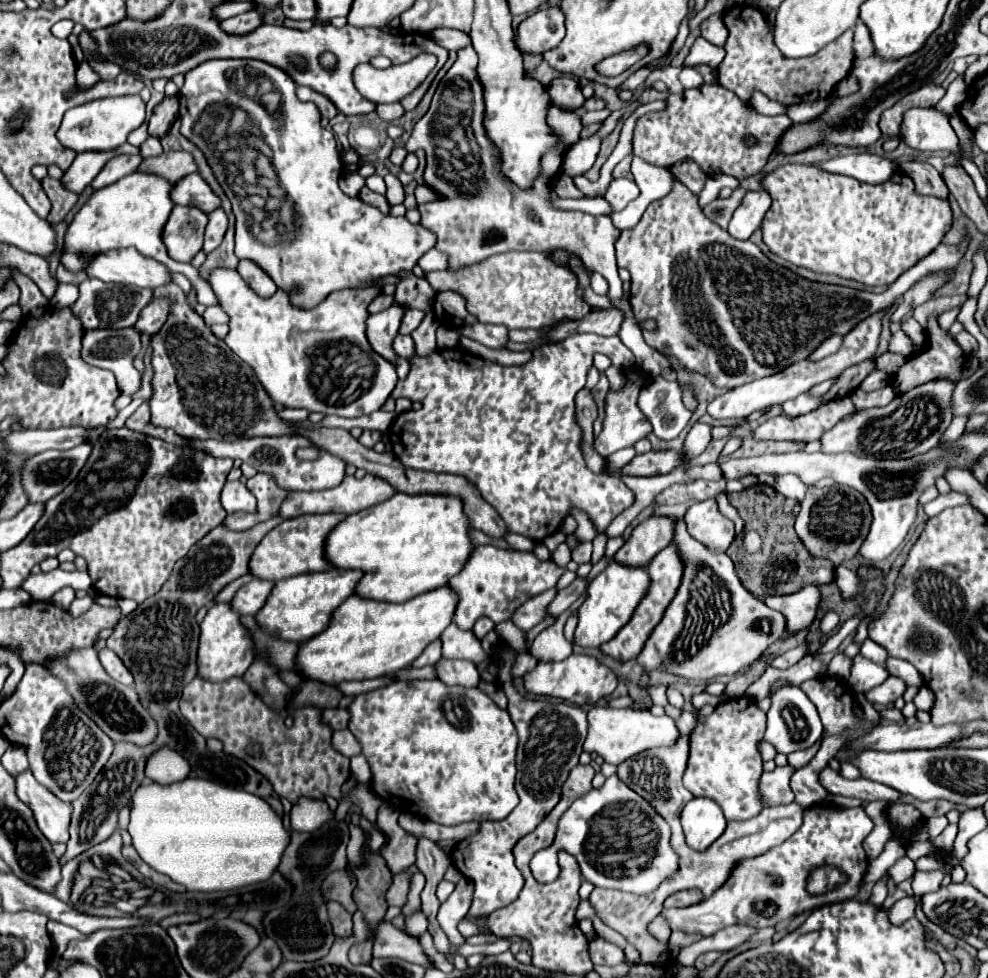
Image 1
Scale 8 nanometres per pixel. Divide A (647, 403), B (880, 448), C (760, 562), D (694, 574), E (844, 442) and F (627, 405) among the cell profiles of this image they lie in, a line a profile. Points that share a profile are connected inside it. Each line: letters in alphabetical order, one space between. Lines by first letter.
A
B E
C
D
F

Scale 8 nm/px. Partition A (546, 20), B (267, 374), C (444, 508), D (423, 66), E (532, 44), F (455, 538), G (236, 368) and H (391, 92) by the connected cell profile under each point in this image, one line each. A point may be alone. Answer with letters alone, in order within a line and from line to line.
A E
B
C F
D H
G

